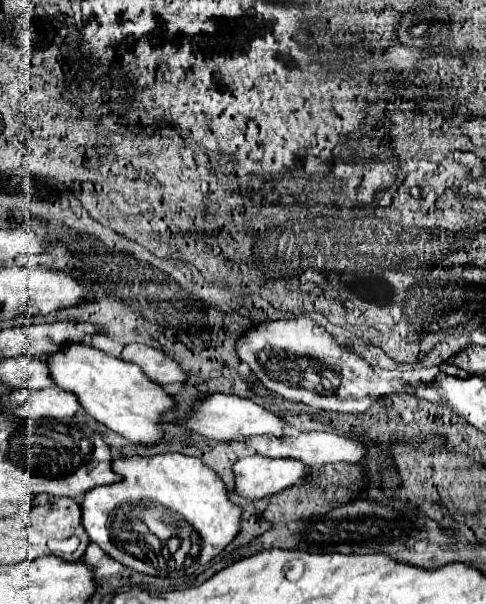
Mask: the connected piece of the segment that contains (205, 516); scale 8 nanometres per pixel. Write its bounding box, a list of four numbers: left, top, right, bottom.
[83,453,243,579]

